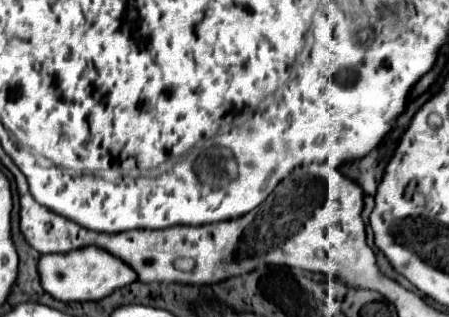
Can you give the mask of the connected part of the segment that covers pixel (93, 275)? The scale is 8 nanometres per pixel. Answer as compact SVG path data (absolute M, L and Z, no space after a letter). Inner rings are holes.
M97 247L71 251L69 255L41 255L37 271L41 277L41 287L59 301L101 301L115 289L135 281L133 271L129 271L121 259L113 259L111 255L105 255L105 251L97 251Z

